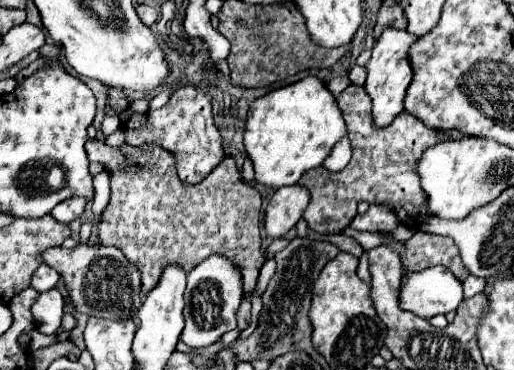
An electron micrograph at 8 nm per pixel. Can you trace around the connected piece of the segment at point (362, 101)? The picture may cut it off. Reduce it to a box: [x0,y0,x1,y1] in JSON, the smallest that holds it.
[298,85,438,235]

